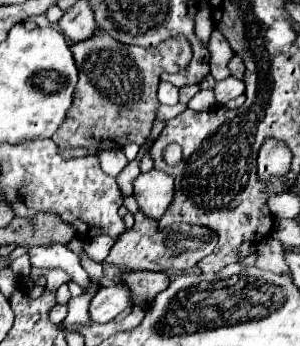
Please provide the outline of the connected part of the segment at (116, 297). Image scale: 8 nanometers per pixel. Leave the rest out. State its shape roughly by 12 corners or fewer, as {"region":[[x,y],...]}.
{"region":[[123,283],[99,287],[89,317],[95,323],[115,319],[131,301]]}

